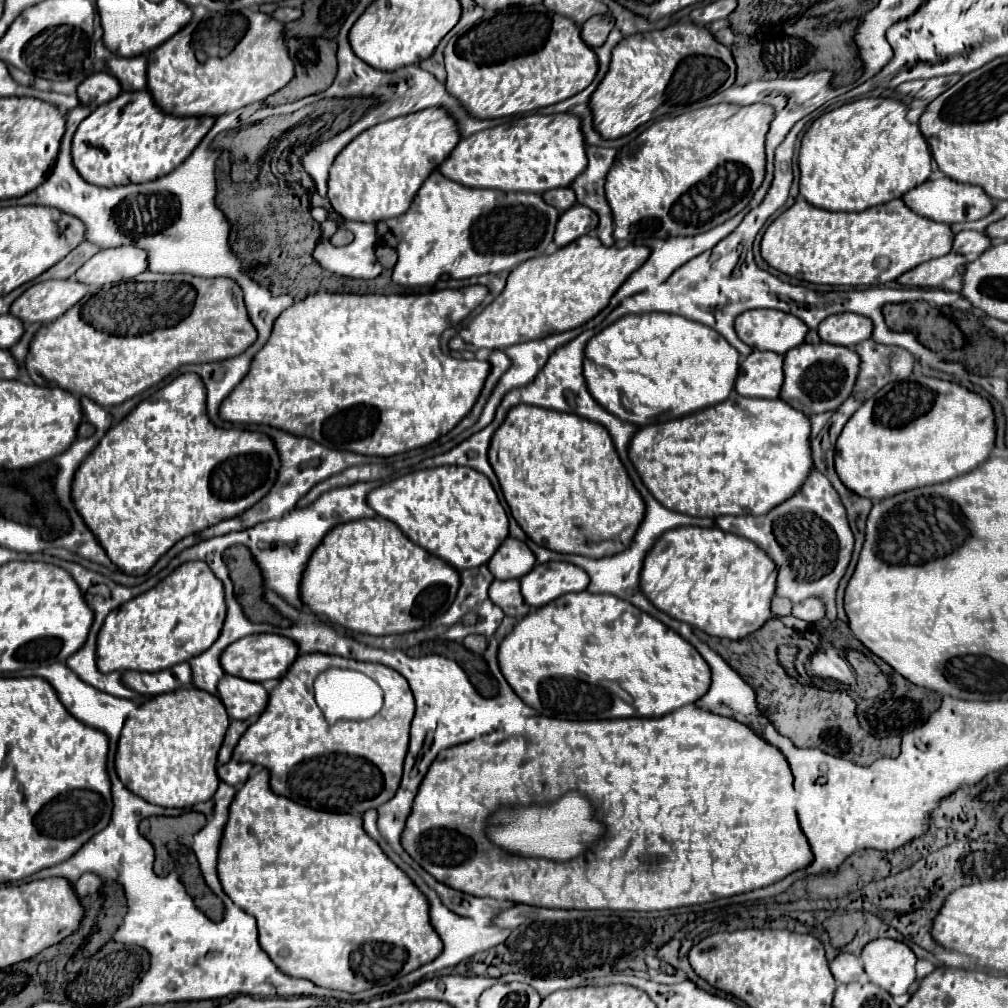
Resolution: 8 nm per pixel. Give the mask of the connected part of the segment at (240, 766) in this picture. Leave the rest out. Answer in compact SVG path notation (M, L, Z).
M227 762L223 766L217 766L217 776L221 782L225 784L231 784L231 786L241 786L247 778L249 778L249 770L251 770L251 764L249 762Z

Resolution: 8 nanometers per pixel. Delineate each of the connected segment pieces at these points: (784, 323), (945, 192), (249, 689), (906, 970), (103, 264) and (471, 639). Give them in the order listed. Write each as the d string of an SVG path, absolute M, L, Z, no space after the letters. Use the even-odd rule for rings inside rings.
M747 310L735 318L735 332L747 346L777 354L803 344L807 330L801 320L781 310Z
M951 178L925 180L921 186L907 192L903 196L903 202L913 212L917 212L917 214L921 214L925 218L931 218L935 222L943 222L943 224L965 222L965 220L981 220L983 216L987 216L993 210L993 202L983 192L983 188L961 184L961 182L955 182Z
M223 676L217 684L217 692L229 718L233 720L257 718L269 700L269 694L261 684L237 676Z
M877 938L861 950L863 968L873 984L879 984L889 994L905 994L915 982L915 954L905 942L893 938Z
M107 248L89 258L75 274L75 278L89 286L103 286L109 282L129 280L145 272L145 252L139 248Z
M473 634L473 636L467 636L467 638L463 640L463 646L465 646L467 650L475 652L475 654L483 654L485 648L487 648L487 638Z

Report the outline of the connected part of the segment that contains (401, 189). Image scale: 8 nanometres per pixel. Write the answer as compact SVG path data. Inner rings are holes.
M425 108L381 122L361 132L335 158L329 170L327 198L333 210L345 220L379 222L401 216L425 178L451 154L459 140L457 124L443 108Z

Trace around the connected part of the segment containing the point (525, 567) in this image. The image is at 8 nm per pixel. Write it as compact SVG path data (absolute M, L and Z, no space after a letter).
M509 536L491 556L487 566L497 580L521 578L535 566L535 556L525 542Z

